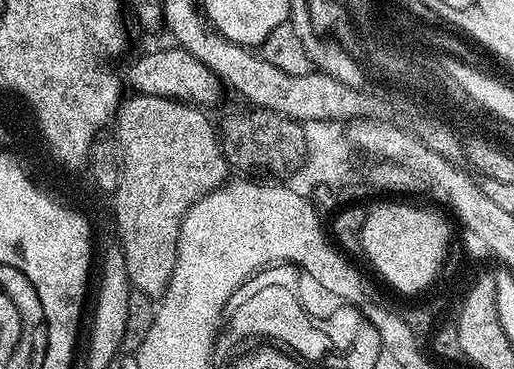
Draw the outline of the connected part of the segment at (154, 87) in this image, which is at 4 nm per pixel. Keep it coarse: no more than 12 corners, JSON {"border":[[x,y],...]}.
{"border":[[152,50],[122,78],[129,91],[209,108],[222,83],[190,52]]}

